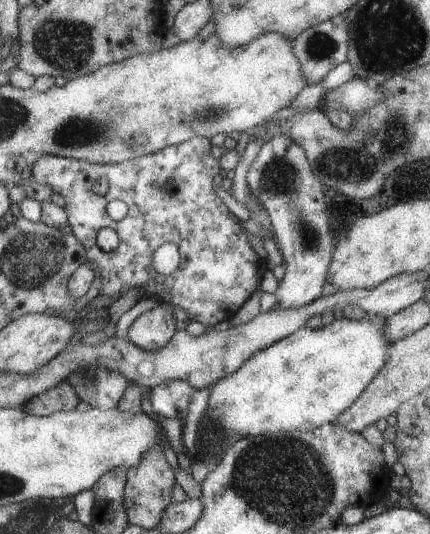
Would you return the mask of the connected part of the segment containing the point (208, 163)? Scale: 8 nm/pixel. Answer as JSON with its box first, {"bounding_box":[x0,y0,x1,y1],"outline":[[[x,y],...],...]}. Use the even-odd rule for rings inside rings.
{"bounding_box":[29,136,260,329],"outline":[[[192,136],[189,140],[184,140],[181,144],[176,144],[176,146],[166,146],[157,152],[152,152],[152,154],[138,156],[131,160],[124,160],[122,163],[89,163],[50,155],[40,156],[33,162],[32,173],[29,179],[38,182],[38,184],[50,186],[52,192],[57,192],[63,196],[65,200],[64,212],[67,218],[67,228],[85,245],[87,255],[90,257],[88,264],[89,262],[91,263],[92,270],[97,268],[100,271],[102,279],[98,294],[104,296],[120,294],[121,296],[128,288],[137,287],[142,290],[139,293],[140,296],[149,297],[150,295],[154,295],[162,303],[178,306],[178,308],[182,308],[182,310],[188,313],[190,321],[198,321],[210,329],[222,321],[229,320],[238,308],[248,300],[248,296],[252,294],[256,282],[259,281],[258,272],[260,272],[260,266],[258,266],[258,263],[260,263],[260,258],[252,252],[252,248],[248,248],[248,244],[246,244],[246,231],[240,227],[240,220],[238,221],[232,213],[228,212],[228,208],[224,206],[224,202],[212,192],[212,178],[214,178],[214,174],[221,174],[221,168],[218,158],[210,156],[210,148],[212,148],[212,144],[210,144],[208,138]],[[164,243],[172,243],[177,246],[180,257],[178,266],[174,272],[158,276],[160,282],[148,282],[148,260],[152,258],[152,253],[156,250],[156,247]]]}

